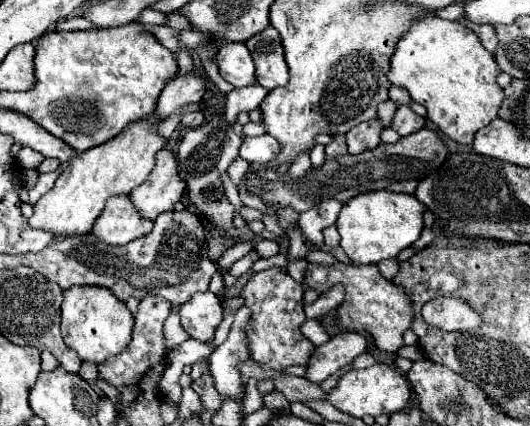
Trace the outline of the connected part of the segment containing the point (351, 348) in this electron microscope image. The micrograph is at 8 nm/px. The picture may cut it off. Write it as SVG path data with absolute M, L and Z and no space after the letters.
M341 332L329 338L323 346L315 348L307 362L305 378L321 384L339 368L351 364L359 354L367 350L367 338L359 332Z

